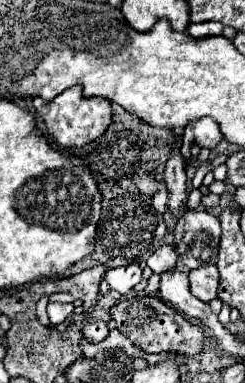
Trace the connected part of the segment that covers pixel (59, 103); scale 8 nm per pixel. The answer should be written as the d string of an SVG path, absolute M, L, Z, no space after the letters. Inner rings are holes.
M70 87L46 105L42 121L44 121L48 133L52 135L52 139L58 145L62 145L62 147L80 147L80 145L86 145L86 143L94 141L96 137L100 137L106 131L106 127L110 125L110 121L112 121L110 101L106 101L104 97L86 99L86 97L82 97L80 87Z

